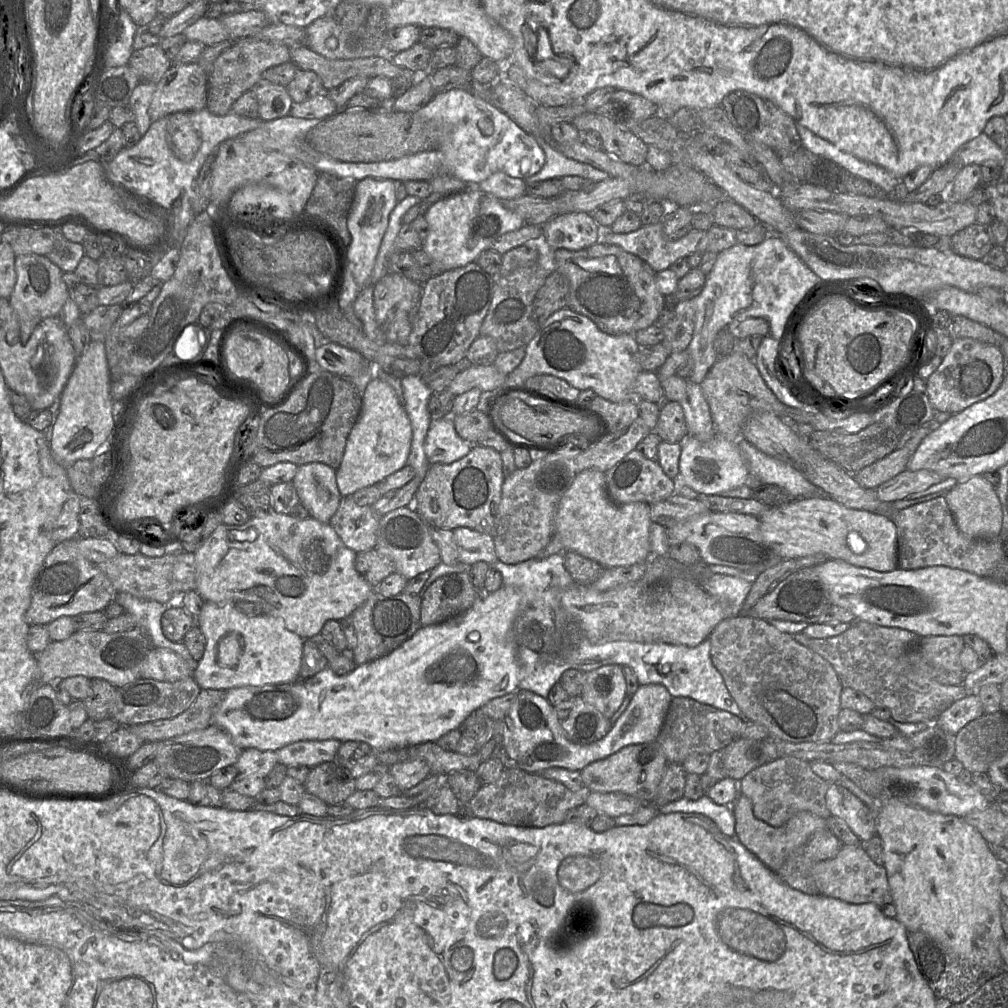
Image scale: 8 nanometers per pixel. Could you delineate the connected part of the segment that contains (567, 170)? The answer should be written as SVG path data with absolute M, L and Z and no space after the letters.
M537 137L535 139L545 153L545 164L538 173L524 180L526 184L554 178L561 179L565 176L580 176L597 183L610 177L606 172L589 164L564 156L544 138Z

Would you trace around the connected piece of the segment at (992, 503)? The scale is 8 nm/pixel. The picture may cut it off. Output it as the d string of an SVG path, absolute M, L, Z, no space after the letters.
M981 475L973 476L945 494L959 530L970 538L997 539L1002 532L1003 512L996 488Z

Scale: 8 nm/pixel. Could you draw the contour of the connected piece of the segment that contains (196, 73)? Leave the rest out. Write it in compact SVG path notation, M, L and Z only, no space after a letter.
M198 63L172 64L156 85L149 115L152 122L176 112L206 108L207 74Z

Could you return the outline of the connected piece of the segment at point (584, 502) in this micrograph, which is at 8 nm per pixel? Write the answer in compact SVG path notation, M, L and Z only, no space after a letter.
M587 469L576 475L570 487L563 494L554 521L554 535L559 537L565 551L576 552L607 569L647 562L651 557L651 525L649 504L613 501L607 491L605 473L596 469Z

